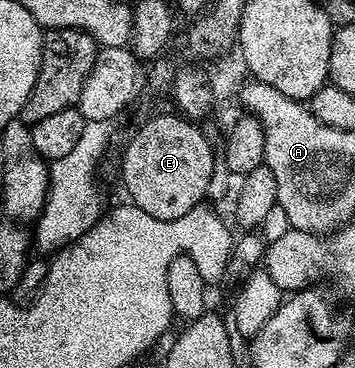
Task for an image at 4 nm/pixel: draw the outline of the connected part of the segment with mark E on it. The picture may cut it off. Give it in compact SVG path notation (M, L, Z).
M178 113L155 115L128 141L123 151L123 187L131 194L128 195L130 202L149 213L149 217L157 217L161 221L180 219L208 198L207 190L215 172L217 151L215 155L210 141L199 127L198 122L185 119Z

